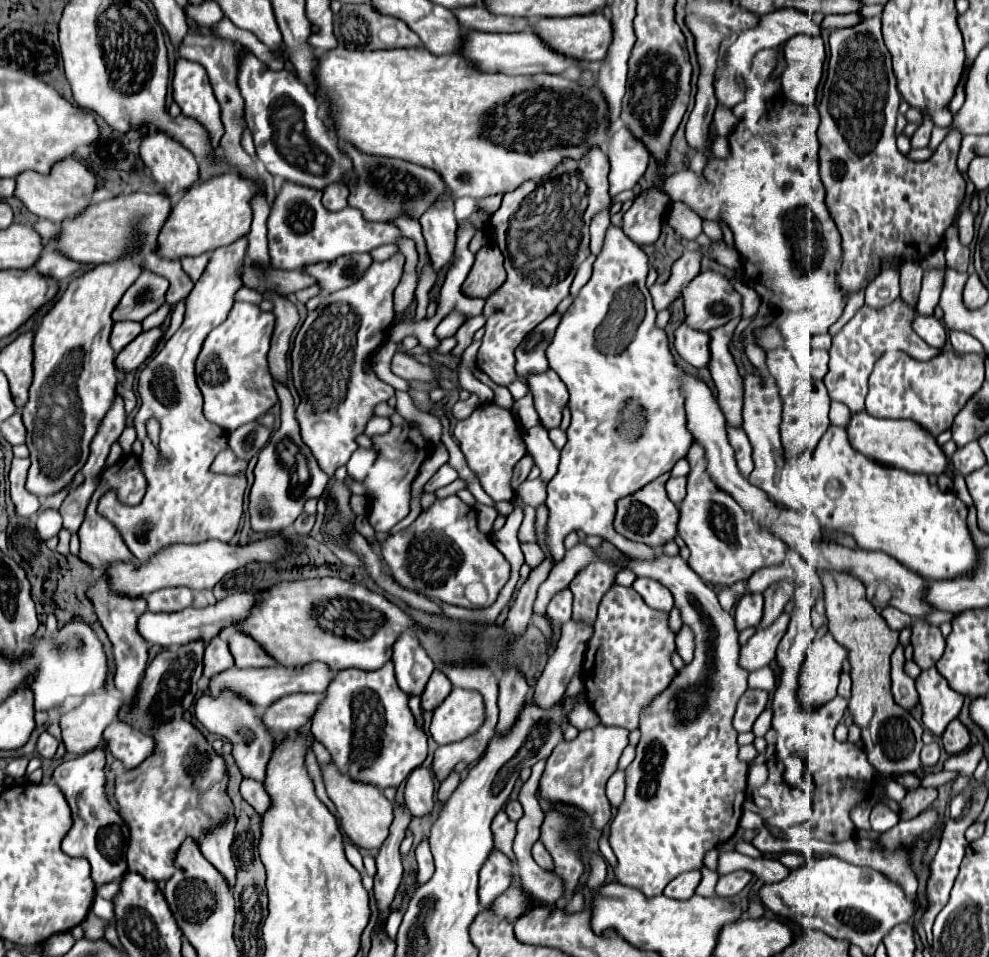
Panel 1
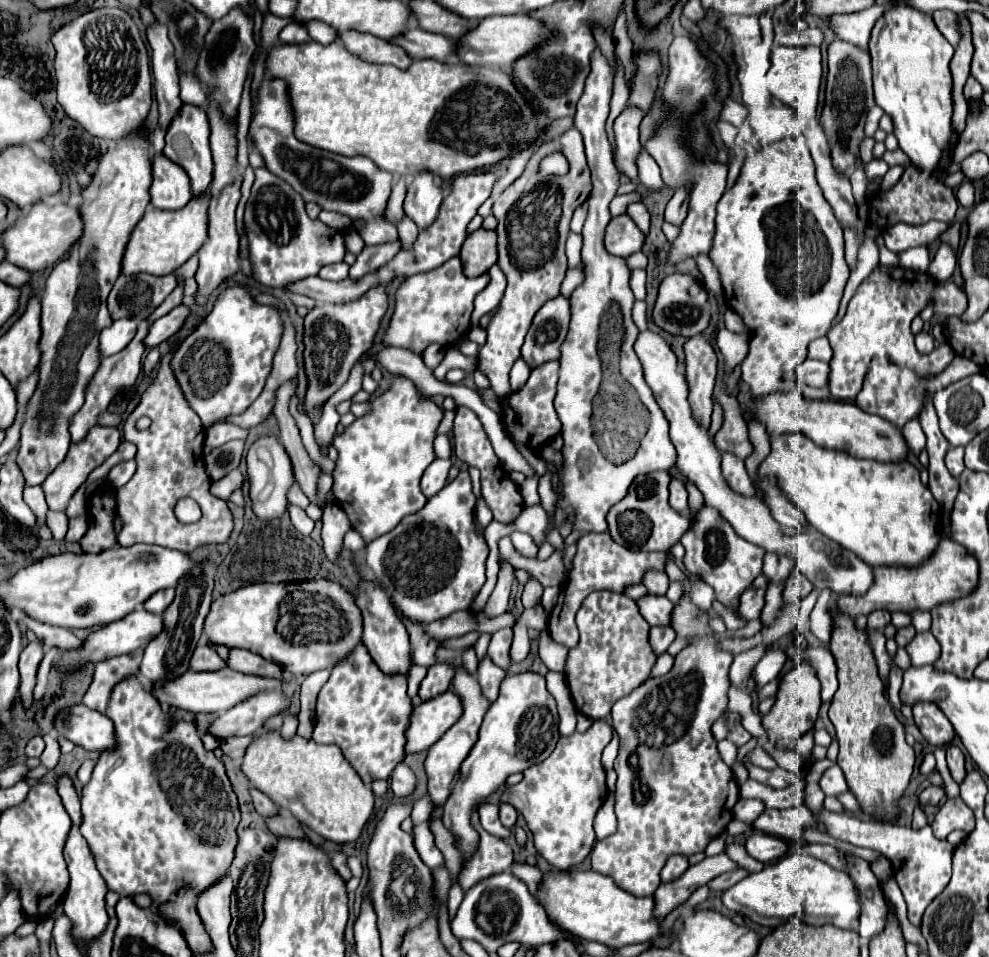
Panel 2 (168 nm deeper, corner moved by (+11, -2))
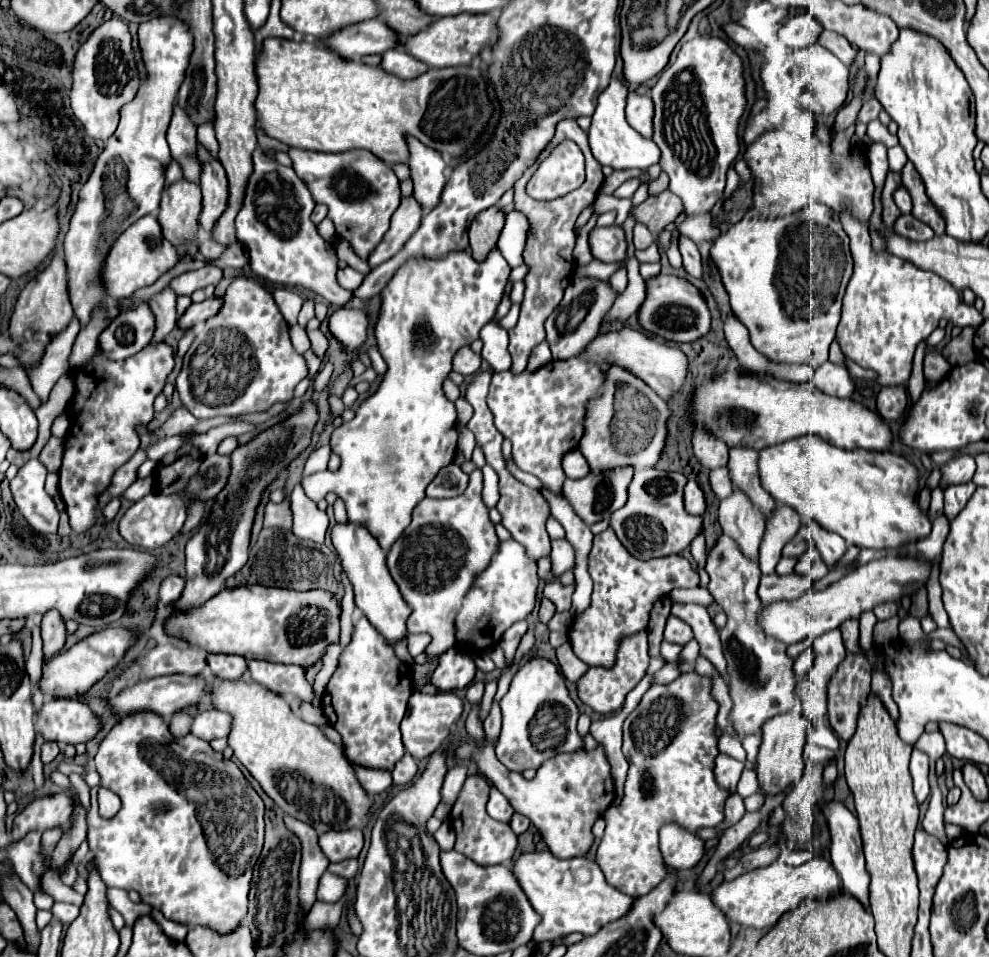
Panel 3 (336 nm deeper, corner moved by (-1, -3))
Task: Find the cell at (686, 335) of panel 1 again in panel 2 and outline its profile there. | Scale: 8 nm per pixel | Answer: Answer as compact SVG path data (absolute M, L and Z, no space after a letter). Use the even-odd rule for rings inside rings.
M708 330L690 338L684 344L686 380L690 386L688 402L694 418L702 428L710 426L712 390L714 390L714 378L716 378L716 354L706 338L708 338Z

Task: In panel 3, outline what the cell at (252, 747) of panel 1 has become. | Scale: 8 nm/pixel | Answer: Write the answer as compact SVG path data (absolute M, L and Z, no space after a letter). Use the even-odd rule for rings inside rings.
M284 815L286 827L302 841L302 861L300 861L300 903L310 909L312 903L316 901L316 889L318 889L318 881L322 877L322 873L328 869L330 861L326 859L326 855L322 853L322 849L318 847L318 833L290 817Z

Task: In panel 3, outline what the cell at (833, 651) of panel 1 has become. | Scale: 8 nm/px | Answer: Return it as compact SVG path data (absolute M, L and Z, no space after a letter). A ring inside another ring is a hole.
M800 711L782 713L782 715L772 717L770 721L766 721L766 725L762 725L764 741L760 745L756 773L758 773L758 785L768 795L782 793L794 781L796 771L798 771L798 759L802 759L802 753L804 753L808 727L812 727L812 723Z

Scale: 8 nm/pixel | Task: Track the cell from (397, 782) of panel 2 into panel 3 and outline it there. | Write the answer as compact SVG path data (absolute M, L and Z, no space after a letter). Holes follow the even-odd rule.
M406 753L406 755L398 761L398 765L394 767L394 771L392 771L394 785L410 785L412 779L416 777L416 773L418 773L416 761Z

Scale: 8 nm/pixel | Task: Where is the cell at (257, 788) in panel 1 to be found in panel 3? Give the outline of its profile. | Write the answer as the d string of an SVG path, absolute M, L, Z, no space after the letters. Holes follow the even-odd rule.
M348 829L348 831L326 831L318 837L318 845L322 847L324 855L332 861L344 861L350 857L358 857L362 851L362 831Z

